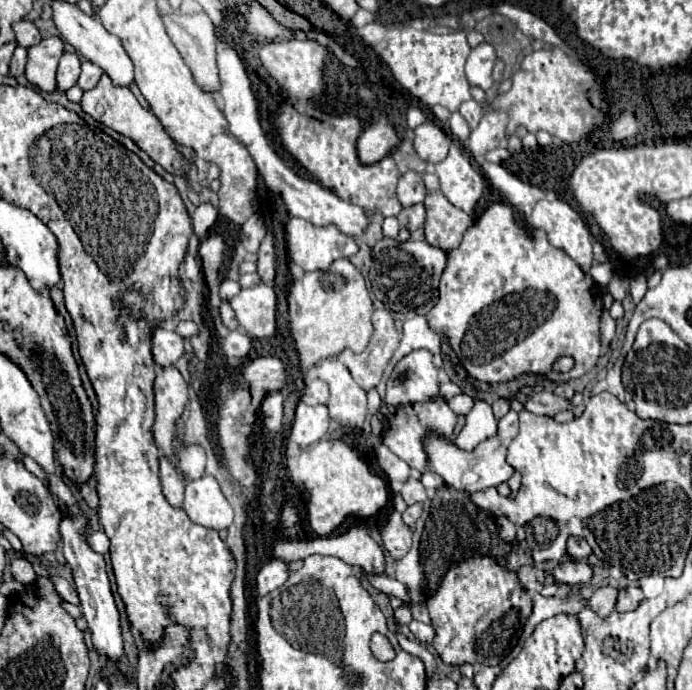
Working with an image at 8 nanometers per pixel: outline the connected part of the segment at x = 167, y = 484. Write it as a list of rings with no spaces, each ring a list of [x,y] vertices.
[[[161,455],[159,457],[159,465],[161,465],[161,485],[163,485],[163,495],[165,499],[177,507],[177,509],[183,509],[183,493],[185,493],[185,479],[175,471],[175,467],[171,465],[171,461]]]

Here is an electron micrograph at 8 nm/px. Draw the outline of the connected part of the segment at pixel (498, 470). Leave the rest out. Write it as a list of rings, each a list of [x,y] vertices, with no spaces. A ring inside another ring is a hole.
[[[510,410],[502,419],[498,421],[497,435],[485,441],[485,445],[477,445],[473,451],[459,449],[453,439],[439,435],[435,431],[429,431],[423,437],[423,447],[427,453],[427,469],[435,471],[437,475],[443,477],[443,481],[459,491],[475,493],[487,487],[497,487],[499,483],[507,481],[513,475],[513,467],[507,463],[507,447],[513,439],[513,434],[518,433],[519,415],[516,411]]]

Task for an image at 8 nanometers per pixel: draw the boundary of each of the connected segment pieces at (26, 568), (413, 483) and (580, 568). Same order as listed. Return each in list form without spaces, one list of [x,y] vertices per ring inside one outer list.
[[[25,557],[13,559],[11,565],[9,565],[9,569],[11,569],[13,579],[19,581],[19,583],[23,583],[23,585],[31,585],[31,583],[37,579],[37,575],[35,575],[35,571],[33,571],[33,565],[31,565]]]
[[[407,479],[403,489],[401,489],[401,497],[405,499],[407,505],[425,503],[427,501],[427,489],[423,487],[423,483],[419,479]]]
[[[571,559],[567,563],[561,563],[559,567],[555,567],[553,571],[555,579],[567,585],[583,585],[589,583],[593,577],[593,567],[587,561],[579,561],[579,559]]]

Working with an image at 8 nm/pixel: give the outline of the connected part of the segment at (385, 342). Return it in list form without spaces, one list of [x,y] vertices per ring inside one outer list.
[[[375,309],[373,313],[373,335],[365,351],[353,353],[345,349],[337,359],[349,369],[351,377],[369,391],[381,381],[383,369],[389,363],[393,351],[399,345],[399,335],[393,325],[393,317],[387,309]]]

